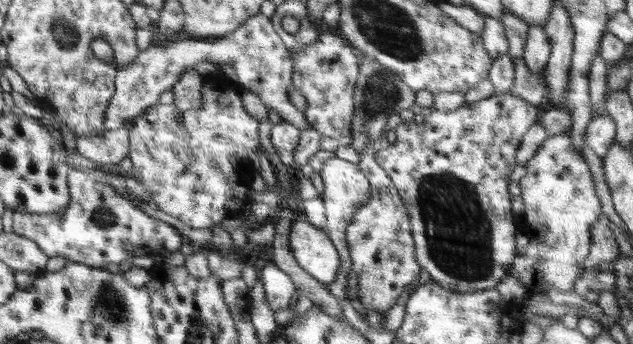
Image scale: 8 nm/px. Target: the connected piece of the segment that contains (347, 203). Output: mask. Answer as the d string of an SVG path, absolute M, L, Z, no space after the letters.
M337 156L324 163L320 175L324 183L324 192L320 195L320 198L325 205L326 216L326 223L321 228L326 235L329 235L341 261L340 269L335 277L336 281L330 283L330 285L327 286L327 289L337 300L339 299L339 301L342 301L347 297L346 286L348 286L349 269L353 264L348 246L345 242L346 228L351 223L352 214L370 199L371 189L369 179L358 167L358 164L350 163Z

